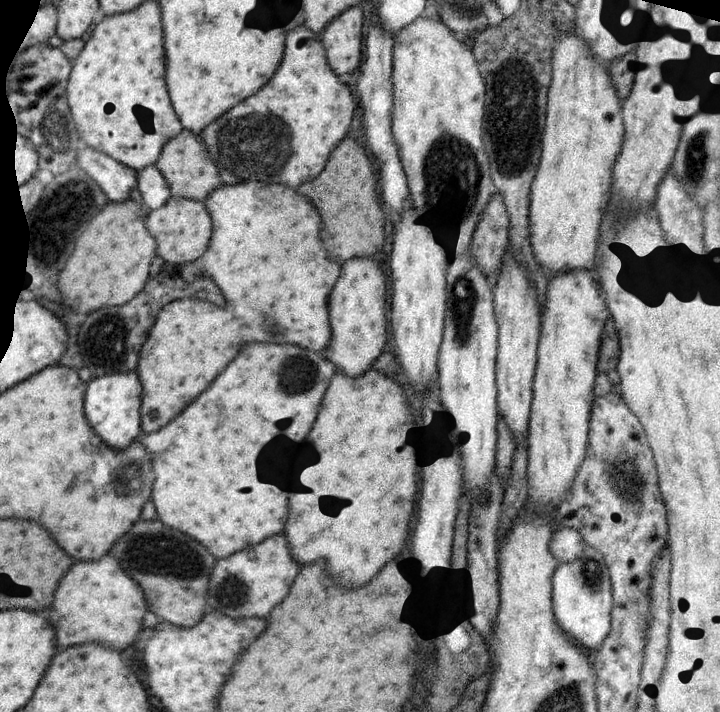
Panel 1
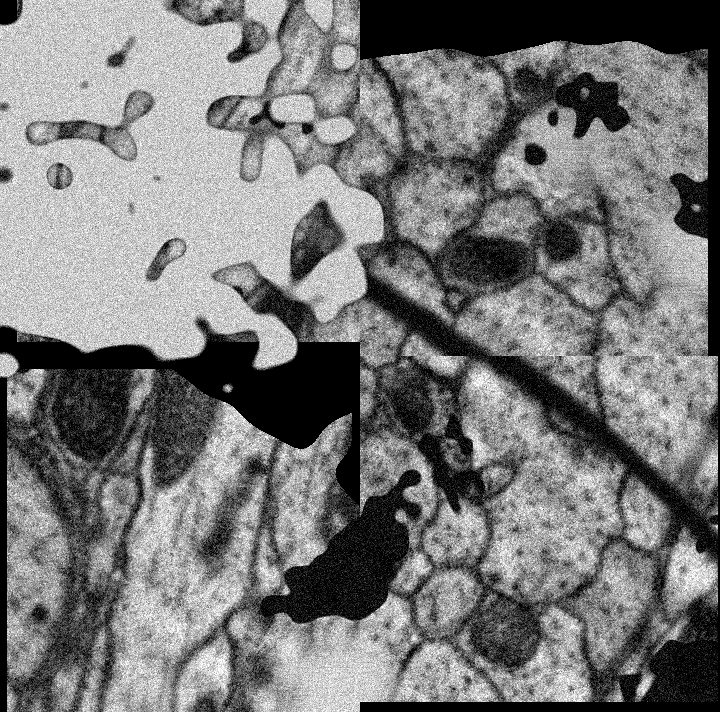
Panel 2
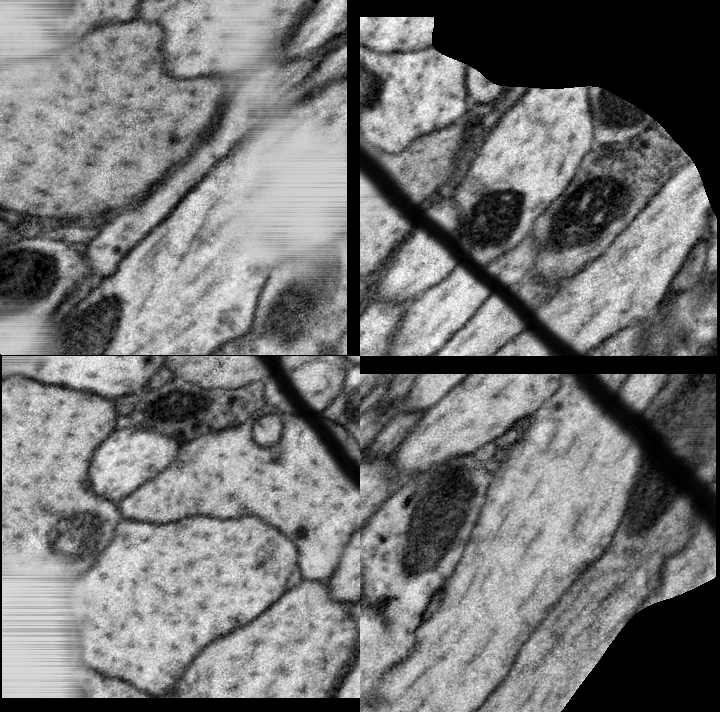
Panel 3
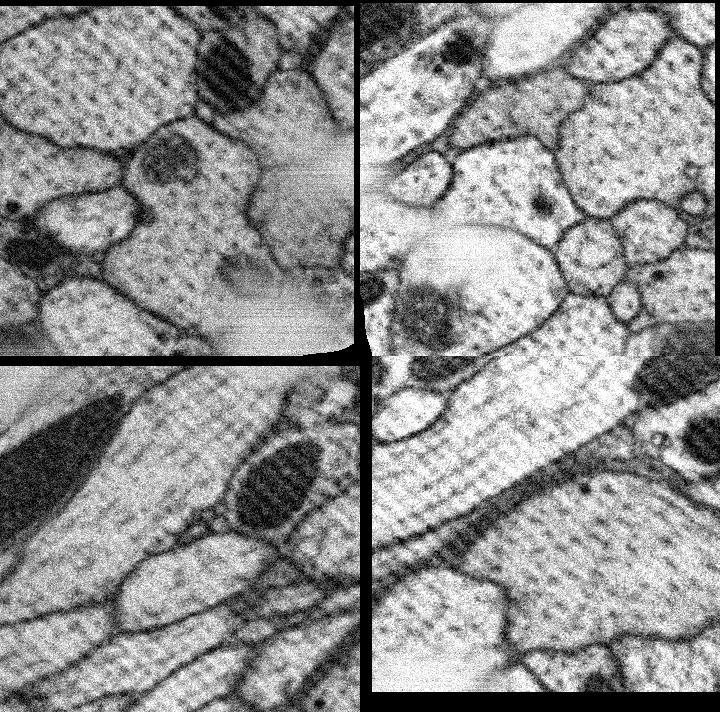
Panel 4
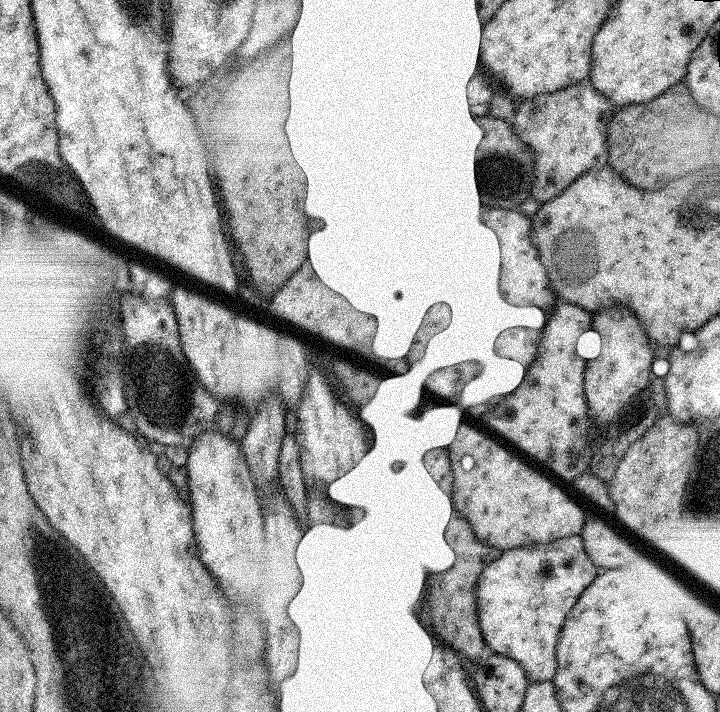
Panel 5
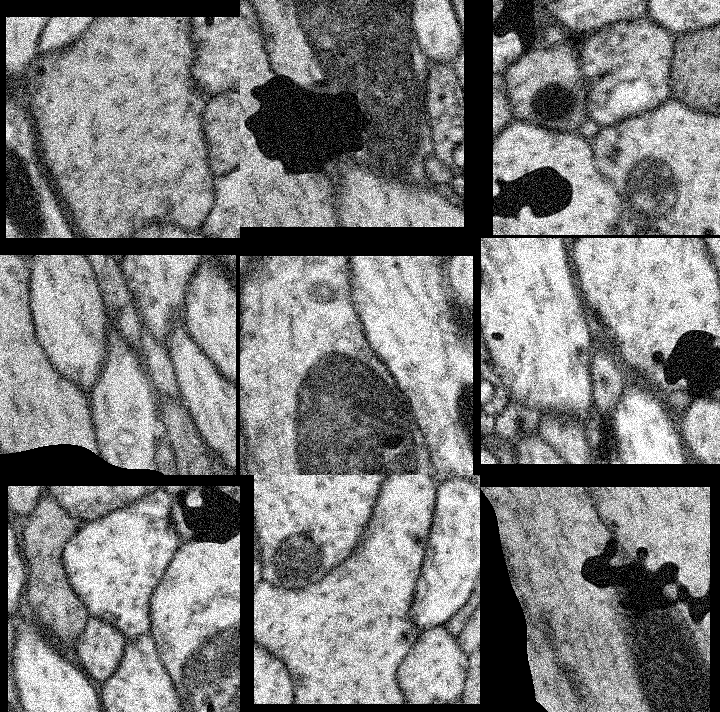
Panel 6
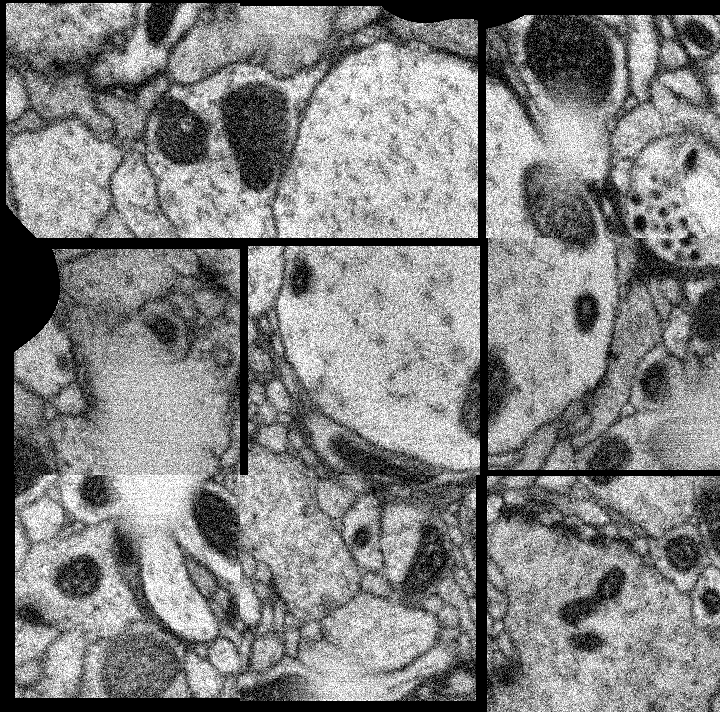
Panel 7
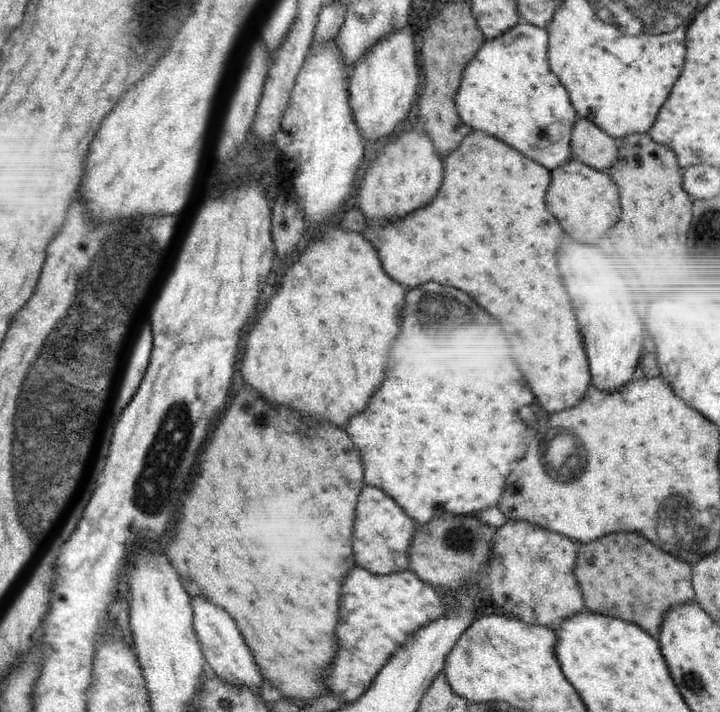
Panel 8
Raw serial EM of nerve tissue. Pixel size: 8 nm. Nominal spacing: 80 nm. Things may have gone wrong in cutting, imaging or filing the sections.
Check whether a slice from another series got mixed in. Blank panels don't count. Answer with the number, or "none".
7

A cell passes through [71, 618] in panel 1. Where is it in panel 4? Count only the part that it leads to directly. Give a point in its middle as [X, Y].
[290, 120]

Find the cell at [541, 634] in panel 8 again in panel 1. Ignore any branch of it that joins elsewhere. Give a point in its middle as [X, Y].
[91, 700]

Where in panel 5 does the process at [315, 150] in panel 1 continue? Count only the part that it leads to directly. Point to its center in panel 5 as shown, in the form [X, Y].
[521, 597]

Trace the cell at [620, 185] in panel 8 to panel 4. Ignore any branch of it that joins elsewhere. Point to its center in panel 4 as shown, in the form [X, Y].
[690, 283]

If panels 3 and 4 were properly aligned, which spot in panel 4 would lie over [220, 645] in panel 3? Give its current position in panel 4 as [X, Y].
[75, 14]

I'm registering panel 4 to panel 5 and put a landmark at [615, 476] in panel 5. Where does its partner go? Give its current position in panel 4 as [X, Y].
[686, 249]

